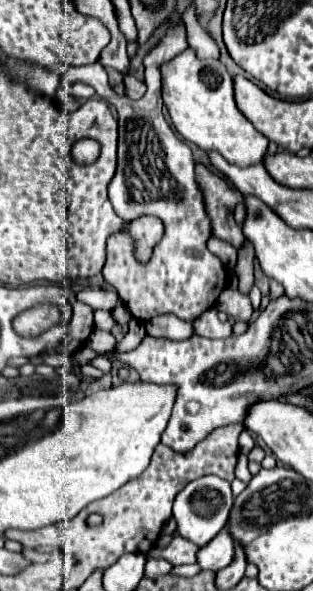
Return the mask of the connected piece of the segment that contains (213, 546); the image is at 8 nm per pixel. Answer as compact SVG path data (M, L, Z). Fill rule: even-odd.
M224 527L221 534L217 534L207 546L199 548L197 558L199 558L199 564L203 566L203 570L213 570L213 572L217 572L233 562L235 546L233 546L233 540L229 538L227 527Z

